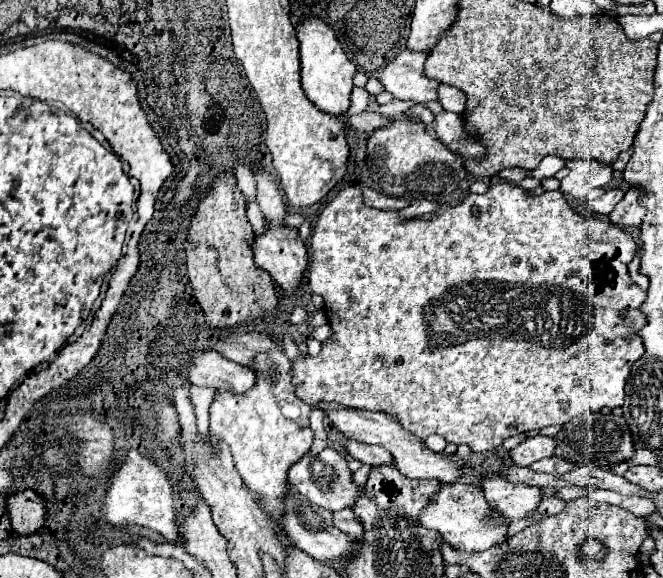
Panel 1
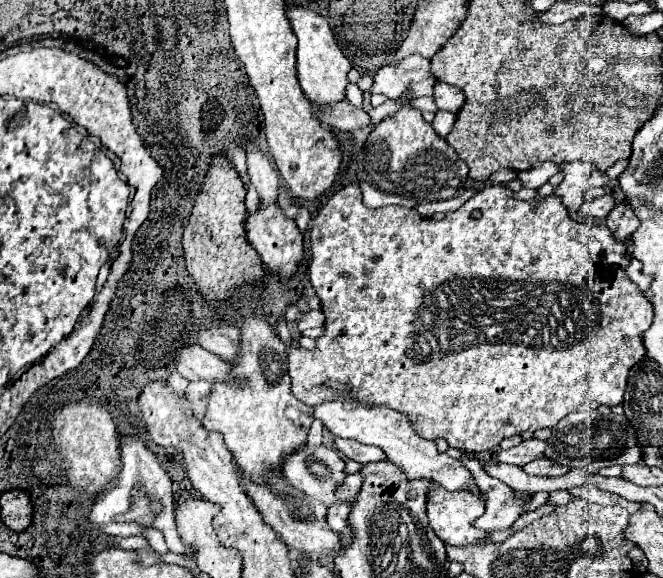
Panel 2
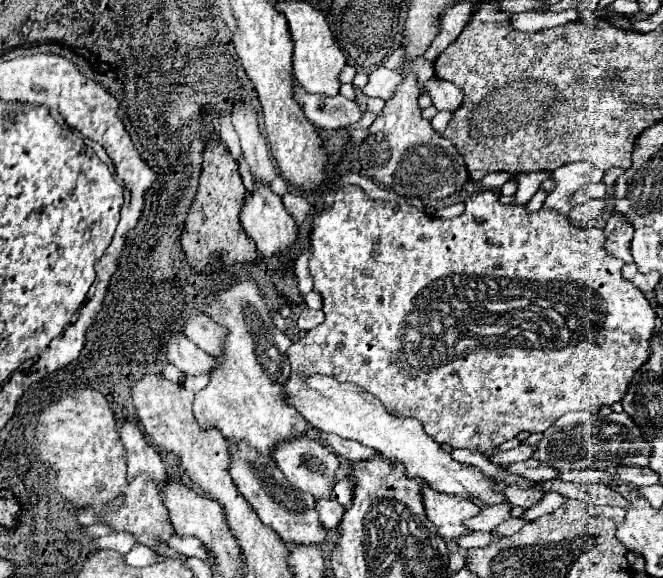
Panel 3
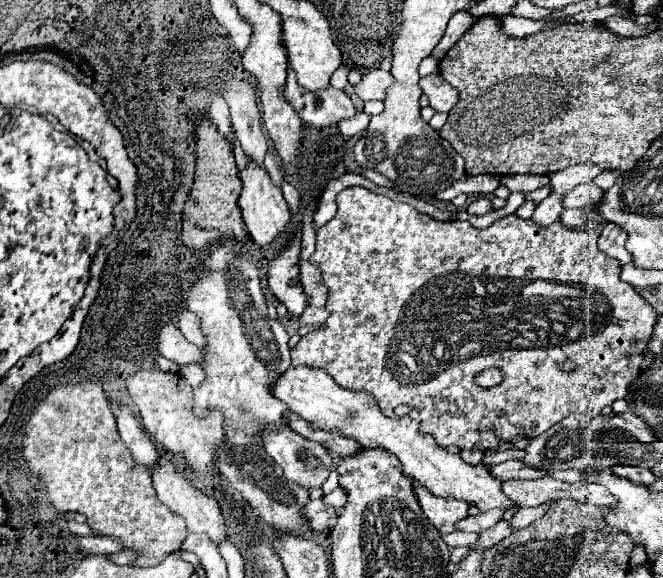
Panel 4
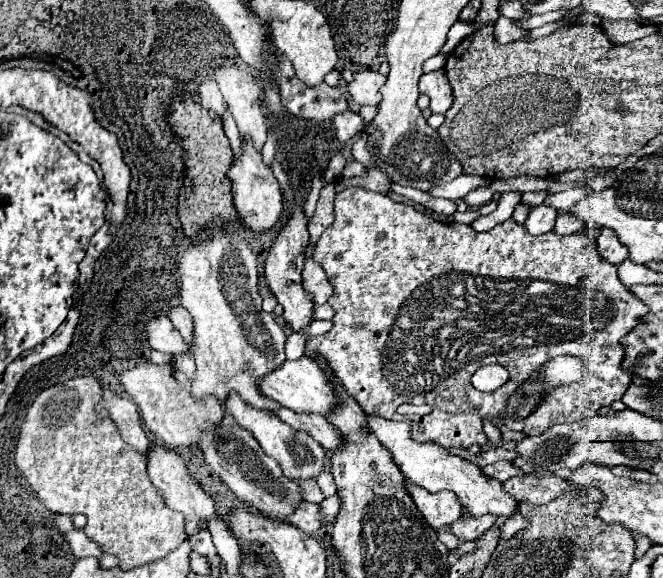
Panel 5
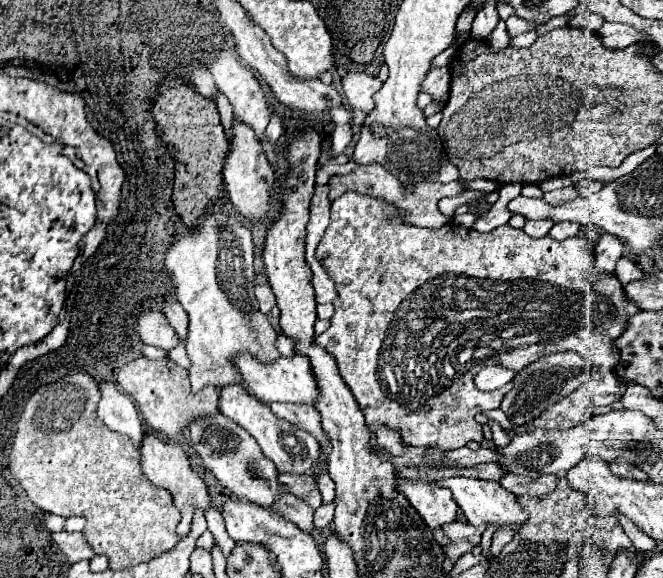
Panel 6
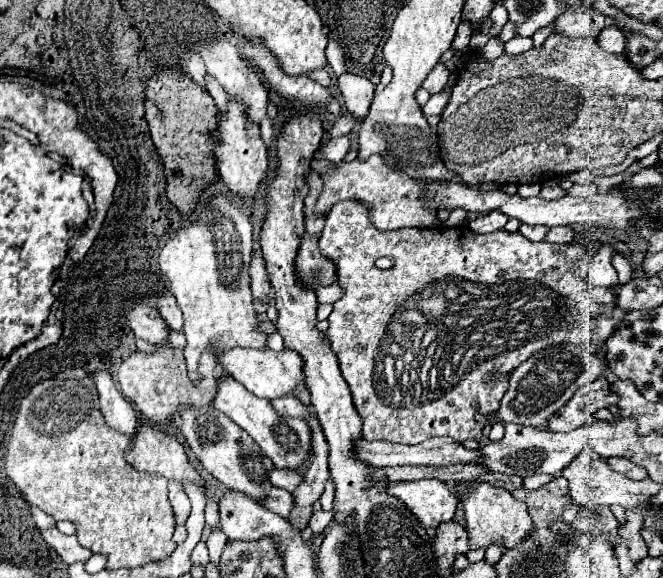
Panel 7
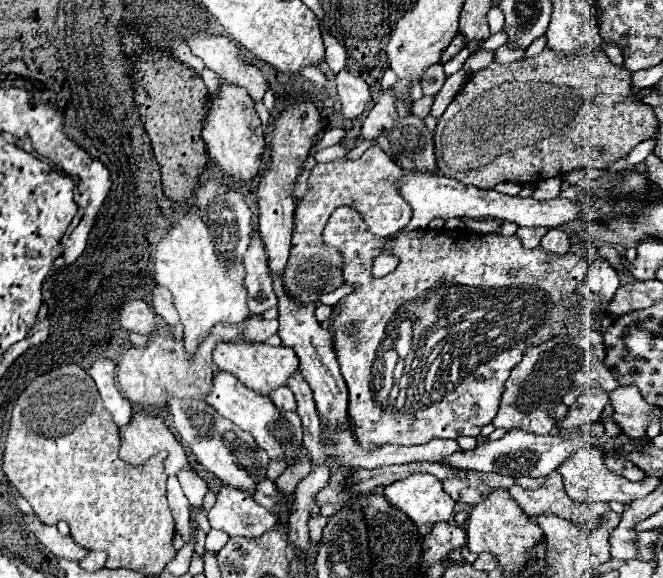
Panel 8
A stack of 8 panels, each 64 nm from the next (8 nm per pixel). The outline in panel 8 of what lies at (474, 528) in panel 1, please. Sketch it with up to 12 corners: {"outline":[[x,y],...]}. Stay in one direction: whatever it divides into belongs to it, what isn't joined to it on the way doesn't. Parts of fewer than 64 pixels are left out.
{"outline":[[432,474],[384,486],[416,526],[448,522],[454,500]]}

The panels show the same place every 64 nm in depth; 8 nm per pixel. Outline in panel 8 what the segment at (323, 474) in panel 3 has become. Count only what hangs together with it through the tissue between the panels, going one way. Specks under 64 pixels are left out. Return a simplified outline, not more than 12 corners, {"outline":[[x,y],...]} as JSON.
{"outline":[[218,372],[206,402],[270,458],[302,446],[296,412]]}

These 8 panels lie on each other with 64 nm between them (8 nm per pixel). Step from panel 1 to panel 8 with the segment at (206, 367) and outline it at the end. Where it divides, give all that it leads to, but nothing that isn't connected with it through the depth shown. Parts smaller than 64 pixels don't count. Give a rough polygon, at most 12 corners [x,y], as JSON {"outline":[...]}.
{"outline":[[126,300],[120,324],[150,334],[158,328],[156,314],[144,300]]}

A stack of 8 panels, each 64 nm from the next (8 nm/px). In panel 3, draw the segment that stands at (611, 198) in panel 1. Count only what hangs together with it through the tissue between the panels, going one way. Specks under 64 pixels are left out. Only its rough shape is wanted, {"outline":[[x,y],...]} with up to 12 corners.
{"outline":[[590,200],[570,210],[568,220],[588,224],[608,208],[606,200]]}

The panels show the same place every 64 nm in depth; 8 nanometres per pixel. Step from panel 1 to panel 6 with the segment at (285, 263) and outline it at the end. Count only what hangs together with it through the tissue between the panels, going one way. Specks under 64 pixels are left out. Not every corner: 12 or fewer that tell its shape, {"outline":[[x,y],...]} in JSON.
{"outline":[[232,122],[222,168],[234,208],[268,214],[274,170],[254,130]]}

